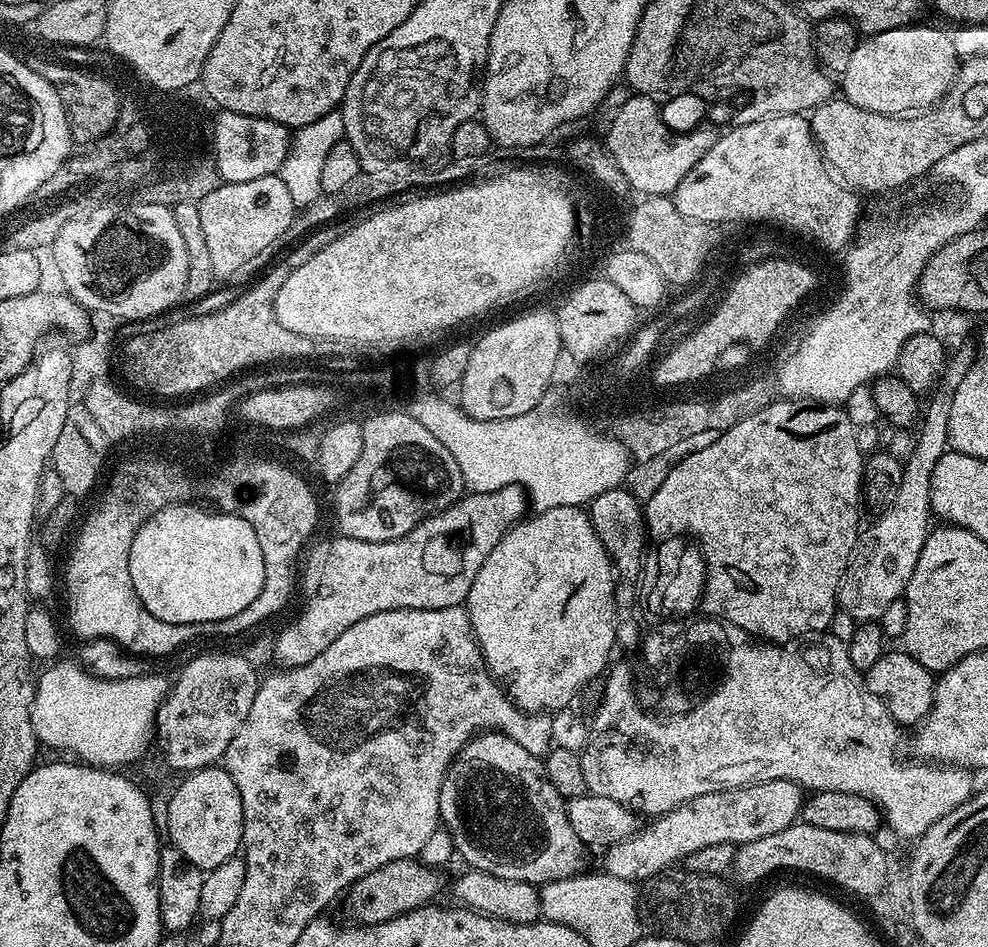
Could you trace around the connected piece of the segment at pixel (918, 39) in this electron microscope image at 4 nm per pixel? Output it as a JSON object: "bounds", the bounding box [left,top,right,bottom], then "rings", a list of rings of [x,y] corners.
{"bounds":[842,22,958,116],"rings":[[[924,22],[909,24],[898,30],[882,30],[882,34],[865,36],[857,39],[854,55],[842,74],[844,80],[843,99],[862,110],[877,112],[883,116],[904,116],[916,114],[939,104],[941,98],[950,90],[956,81],[958,57],[954,50],[951,35],[940,28],[927,28]]]}

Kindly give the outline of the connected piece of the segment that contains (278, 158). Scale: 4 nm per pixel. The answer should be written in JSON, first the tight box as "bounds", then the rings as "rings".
{"bounds":[210,110,290,183],"rings":[[[223,110],[213,115],[210,123],[212,123],[210,156],[217,160],[215,170],[223,183],[254,182],[254,178],[275,176],[279,173],[290,147],[290,129],[287,126],[267,118]]]}

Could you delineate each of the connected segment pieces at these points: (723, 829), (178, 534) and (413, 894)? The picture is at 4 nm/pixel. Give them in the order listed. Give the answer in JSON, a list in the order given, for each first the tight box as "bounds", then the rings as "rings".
[{"bounds":[603,780,806,882],"rings":[[[771,780],[761,784],[749,784],[746,788],[726,788],[723,792],[702,794],[685,804],[679,804],[674,810],[655,817],[651,822],[639,827],[633,836],[603,849],[603,871],[617,878],[635,882],[648,882],[659,877],[671,864],[679,865],[688,855],[696,850],[705,849],[712,843],[730,843],[735,846],[754,842],[758,838],[766,838],[766,834],[778,834],[778,830],[786,830],[797,823],[800,810],[804,807],[806,796],[800,785],[789,780]]]},{"bounds":[129,503,264,624],"rings":[[[195,503],[172,504],[154,513],[134,534],[129,558],[138,598],[154,618],[171,624],[212,623],[231,618],[246,609],[264,586],[262,546],[258,546],[254,526],[235,512],[211,512]]]},{"bounds":[346,858,446,924],"rings":[[[416,858],[386,862],[386,866],[370,870],[370,874],[358,878],[346,889],[348,916],[352,919],[349,921],[356,924],[381,924],[395,916],[413,912],[416,908],[431,905],[435,901],[432,899],[446,888],[446,880],[444,884],[439,874],[435,867],[428,867]]]}]

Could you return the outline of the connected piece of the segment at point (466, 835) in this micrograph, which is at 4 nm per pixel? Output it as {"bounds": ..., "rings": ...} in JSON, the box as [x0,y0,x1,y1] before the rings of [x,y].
{"bounds":[440,730,586,886],"rings":[[[485,730],[464,745],[449,766],[440,791],[443,827],[451,833],[455,851],[459,859],[468,863],[465,865],[469,869],[537,886],[585,871],[586,845],[575,834],[567,817],[567,808],[565,797],[554,790],[550,778],[544,773],[543,759],[518,746],[514,738],[495,730]]]}

